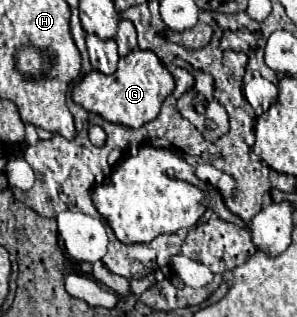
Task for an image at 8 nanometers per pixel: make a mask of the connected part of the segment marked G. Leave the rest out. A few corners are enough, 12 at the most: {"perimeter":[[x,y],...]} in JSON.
{"perimeter":[[134,49],[114,75],[90,71],[72,101],[138,129],[158,117],[174,77]]}

